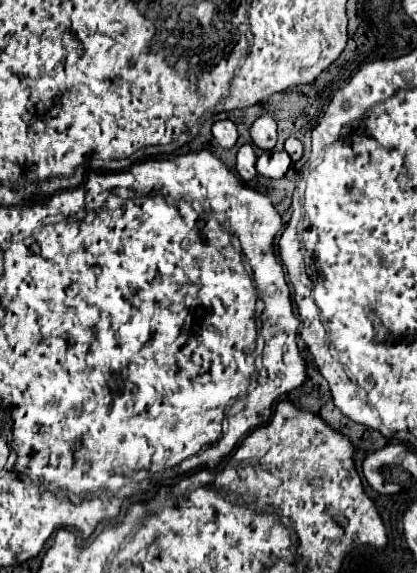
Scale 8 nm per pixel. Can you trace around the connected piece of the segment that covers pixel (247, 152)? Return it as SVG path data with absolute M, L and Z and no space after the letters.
M242 145L236 157L236 171L244 181L252 181L258 177L256 171L256 153L250 145Z

